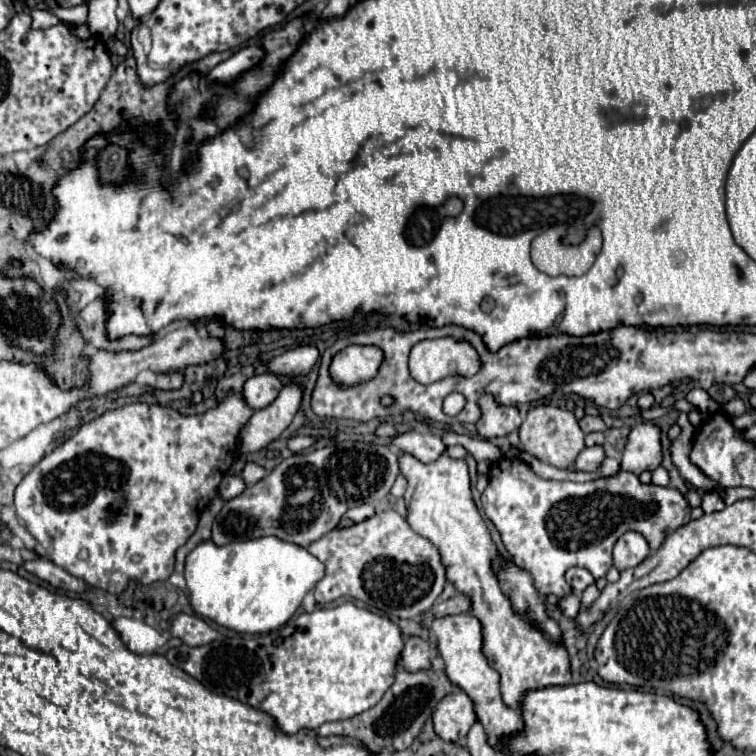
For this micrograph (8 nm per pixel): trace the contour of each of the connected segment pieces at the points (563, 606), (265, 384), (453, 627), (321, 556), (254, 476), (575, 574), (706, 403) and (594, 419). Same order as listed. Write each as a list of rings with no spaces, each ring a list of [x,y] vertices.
[[[572,592],[572,594],[564,596],[564,598],[560,598],[558,608],[564,612],[564,616],[574,618],[574,616],[576,616],[576,612],[580,610],[580,598],[578,598],[578,596]]]
[[[258,374],[252,376],[246,384],[244,384],[244,400],[248,406],[252,406],[254,410],[268,406],[280,392],[282,382],[278,380],[276,374]]]
[[[456,614],[456,616],[442,616],[434,618],[430,624],[430,632],[438,636],[438,650],[446,666],[448,678],[460,686],[472,700],[476,700],[476,714],[482,722],[488,744],[496,750],[504,750],[504,738],[522,732],[524,722],[516,710],[510,710],[500,696],[500,676],[488,664],[488,658],[482,652],[482,624],[472,614]]]
[[[396,510],[374,514],[350,528],[336,528],[322,542],[312,544],[308,552],[326,566],[326,576],[314,588],[318,604],[352,596],[388,618],[416,618],[434,606],[446,584],[446,568],[438,548],[416,534]]]
[[[248,462],[246,468],[244,468],[244,472],[242,472],[242,478],[246,480],[248,486],[260,482],[264,476],[266,476],[266,470],[260,464],[254,464],[254,462]]]
[[[570,568],[570,570],[566,572],[566,582],[568,582],[568,584],[572,586],[572,590],[580,596],[580,594],[584,592],[584,588],[594,582],[594,578],[592,578],[592,574],[590,574],[588,570],[584,570],[584,568]]]
[[[702,388],[690,390],[688,396],[686,396],[686,400],[688,400],[690,404],[694,404],[700,412],[704,412],[704,410],[706,410],[706,412],[716,412],[716,410],[718,410],[718,404],[712,402],[710,396],[708,396],[708,392],[702,390]]]
[[[584,416],[580,420],[580,428],[584,434],[590,434],[590,432],[604,432],[606,430],[606,424],[602,422],[600,416]]]

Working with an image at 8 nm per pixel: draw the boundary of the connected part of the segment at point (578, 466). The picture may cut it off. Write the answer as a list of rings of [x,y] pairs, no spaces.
[[[592,446],[592,448],[584,448],[578,458],[576,464],[572,466],[574,470],[582,470],[582,472],[594,472],[600,462],[604,460],[604,448],[602,446]]]

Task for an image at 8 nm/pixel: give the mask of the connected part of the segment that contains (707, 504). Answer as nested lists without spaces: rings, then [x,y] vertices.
[[[706,492],[706,494],[702,496],[702,510],[704,510],[706,514],[720,512],[720,510],[724,510],[724,508],[726,508],[726,504],[724,504],[724,500],[722,500],[722,496],[720,496],[718,492]]]

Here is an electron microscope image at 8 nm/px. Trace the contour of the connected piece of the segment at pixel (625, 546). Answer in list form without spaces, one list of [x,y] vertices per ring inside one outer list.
[[[626,532],[618,538],[618,542],[614,544],[614,566],[618,570],[626,570],[626,568],[634,568],[636,564],[640,564],[646,556],[650,554],[650,546],[646,542],[646,538],[640,532]]]

